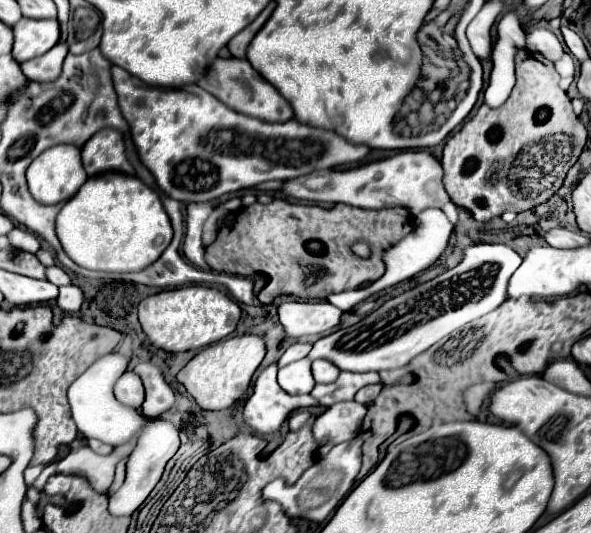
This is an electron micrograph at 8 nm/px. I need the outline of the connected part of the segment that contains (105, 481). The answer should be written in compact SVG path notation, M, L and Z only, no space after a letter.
M134 441L120 445L114 449L112 455L98 455L88 445L80 447L78 451L68 453L64 459L58 461L58 473L64 475L82 475L90 481L90 485L98 493L108 493L114 481L114 467L122 457L128 457L134 449Z

